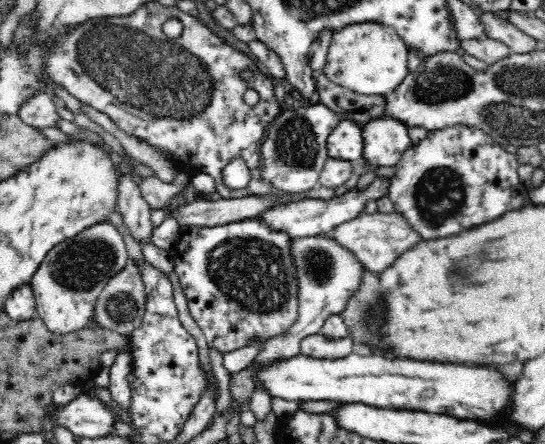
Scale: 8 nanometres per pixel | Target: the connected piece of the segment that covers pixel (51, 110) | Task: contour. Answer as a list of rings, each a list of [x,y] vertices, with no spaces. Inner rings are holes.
[[[39,93],[39,95],[31,97],[21,107],[18,117],[19,120],[23,120],[27,125],[39,129],[47,129],[47,127],[55,129],[59,125],[59,121],[61,121],[59,111],[57,111],[57,105],[51,99],[50,93]]]

